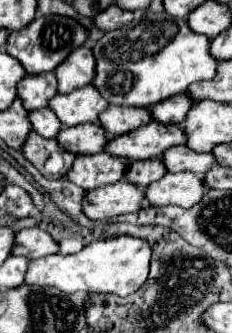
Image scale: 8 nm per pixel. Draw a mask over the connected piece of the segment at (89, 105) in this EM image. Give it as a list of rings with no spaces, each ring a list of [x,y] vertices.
[[[88,84],[70,94],[58,94],[50,100],[50,108],[64,126],[78,126],[98,122],[98,116],[108,108],[108,102],[102,98],[102,94],[98,94],[98,90],[94,90],[94,86]]]

